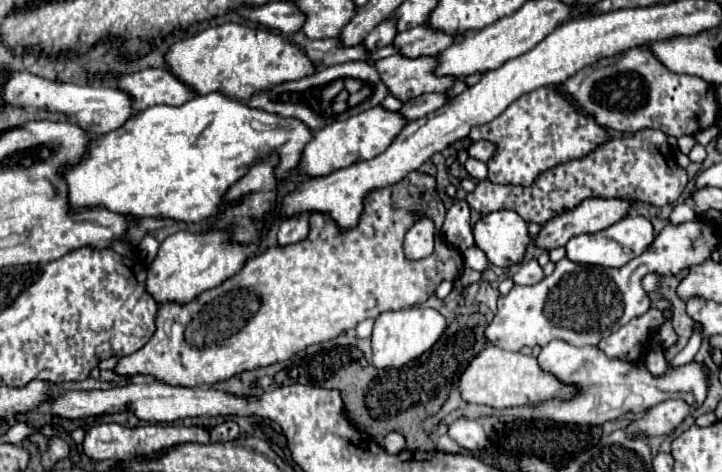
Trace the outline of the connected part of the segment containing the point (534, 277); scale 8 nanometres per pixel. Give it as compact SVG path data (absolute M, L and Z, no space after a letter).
M529 260L529 262L521 264L513 274L513 282L523 284L523 286L539 284L543 278L545 278L545 274L543 274L543 268L539 266L537 260Z

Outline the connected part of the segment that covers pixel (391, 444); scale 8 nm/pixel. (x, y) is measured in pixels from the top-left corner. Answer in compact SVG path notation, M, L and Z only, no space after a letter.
M391 432L381 440L381 448L385 448L389 454L399 454L405 450L405 438L399 432Z

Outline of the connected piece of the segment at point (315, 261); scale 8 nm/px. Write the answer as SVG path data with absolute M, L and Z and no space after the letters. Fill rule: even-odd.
M411 172L409 176L405 176L401 182L397 182L393 188L389 188L389 196L391 198L373 198L373 192L365 198L365 212L359 220L359 224L353 228L353 230L347 230L343 234L339 234L337 226L323 214L313 214L309 218L309 236L303 240L303 242L297 242L297 244L291 244L291 246L277 246L277 248L269 248L267 252L263 252L261 256L253 256L247 260L247 264L243 266L243 270L239 274L235 274L233 278L225 280L221 286L217 288L211 288L211 290L205 290L203 294L199 294L197 298L193 298L191 302L187 304L179 304L179 302L167 302L159 308L159 314L157 314L157 330L155 334L151 336L151 340L139 348L137 352L133 352L131 356L123 356L119 360L119 364L115 366L115 372L117 374L123 374L123 376L131 376L131 374L149 374L149 376L155 376L157 380L165 382L165 384L171 384L171 386L201 386L201 384L215 384L215 382L221 382L221 380L229 380L231 376L237 376L245 370L255 370L255 368L261 368L261 366L271 366L275 362L283 362L283 360L289 360L293 354L297 354L299 350L305 350L307 346L313 346L313 344L319 344L319 342L327 342L327 340L333 340L337 338L341 332L347 332L351 328L355 328L359 322L363 322L365 318L377 318L381 312L387 312L387 310L403 310L403 308L411 308L411 306L421 306L425 304L437 290L437 286L443 282L443 280L455 280L461 270L463 270L463 258L461 258L461 252L457 248L451 248L447 242L441 236L441 227L444 221L444 213L446 213L445 206L439 198L439 192L437 192L437 180L435 176L431 174L423 174L423 172ZM413 212L427 212L427 216L435 222L436 236L435 236L435 252L429 256L429 258L423 258L423 260L415 260L415 262L409 262L405 260L403 256L403 238L405 238L405 232L411 228L411 224L415 222L413 218Z

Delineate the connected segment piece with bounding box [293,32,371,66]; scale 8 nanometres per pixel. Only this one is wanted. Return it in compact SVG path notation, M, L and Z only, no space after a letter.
M303 32L293 34L293 40L303 46L307 56L315 64L323 66L333 66L333 64L343 64L343 62L353 62L353 60L369 60L371 52L365 50L365 44L357 46L345 46L341 38L325 38L325 40L309 40Z

